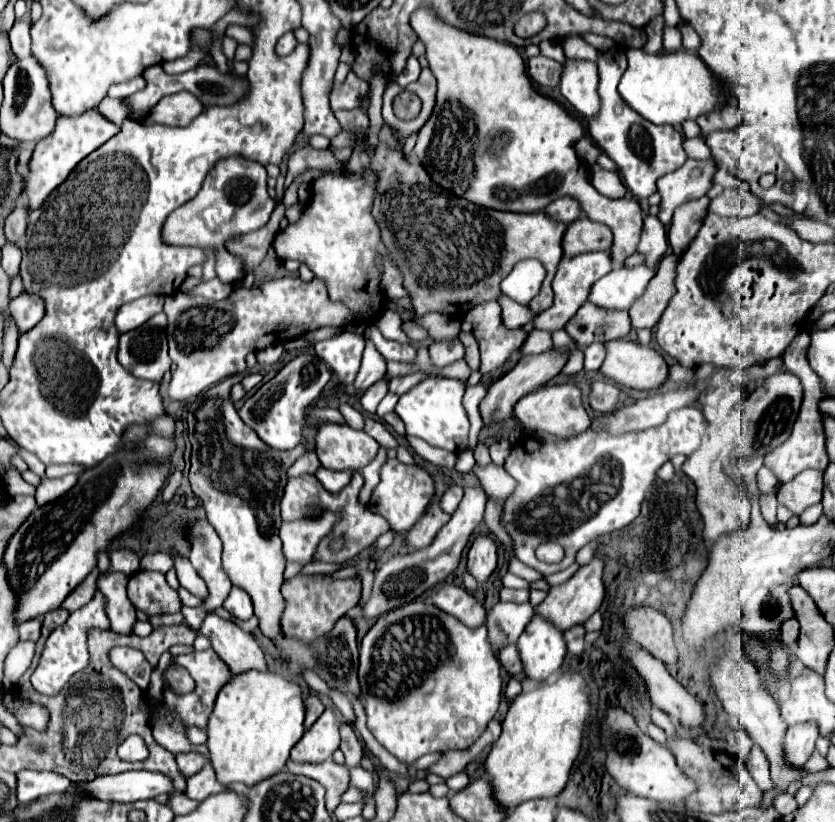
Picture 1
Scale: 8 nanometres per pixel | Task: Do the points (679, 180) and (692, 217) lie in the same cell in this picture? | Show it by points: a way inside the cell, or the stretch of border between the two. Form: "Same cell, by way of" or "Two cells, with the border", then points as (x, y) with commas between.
Two cells, with the border (668, 228), (674, 212), (679, 207), (692, 202), (692, 200), (698, 201), (702, 196), (706, 195)

